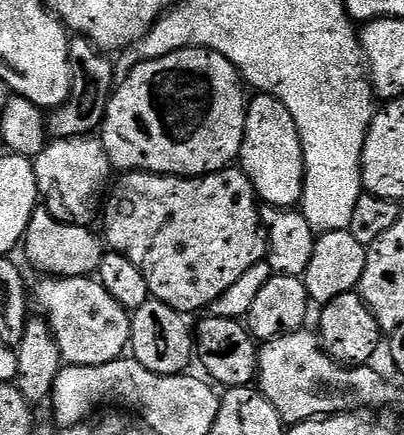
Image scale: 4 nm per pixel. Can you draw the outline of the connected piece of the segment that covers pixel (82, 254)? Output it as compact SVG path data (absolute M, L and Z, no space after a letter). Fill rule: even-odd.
M45 209L34 212L24 238L26 259L41 274L59 279L85 279L98 270L104 254L104 243L90 232L89 226L64 224Z

